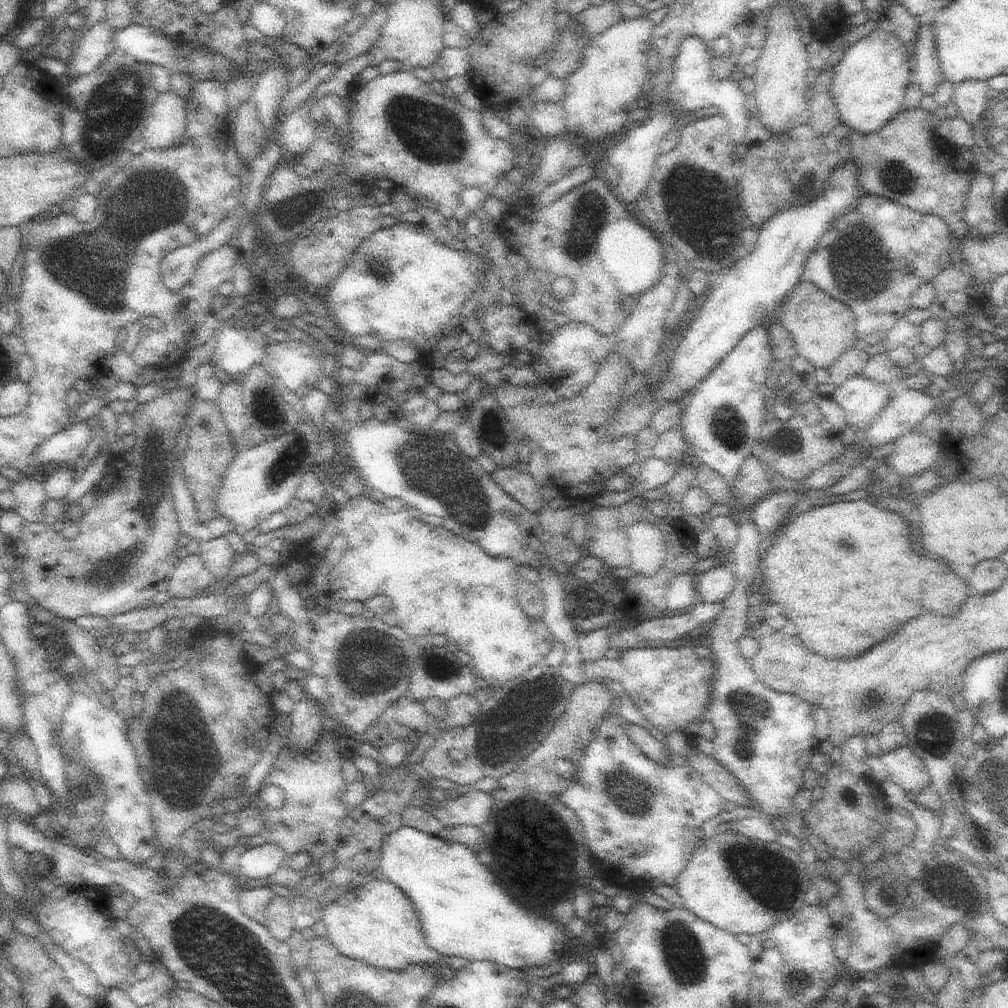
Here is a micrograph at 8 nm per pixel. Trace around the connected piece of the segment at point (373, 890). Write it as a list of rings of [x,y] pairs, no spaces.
[[[369,878],[361,888],[337,898],[325,908],[321,920],[327,926],[327,938],[339,954],[369,966],[401,972],[409,966],[433,966],[443,962],[443,956],[429,946],[411,898],[385,878]]]

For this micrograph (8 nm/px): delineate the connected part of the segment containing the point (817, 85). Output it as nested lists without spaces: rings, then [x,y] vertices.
[[[833,68],[831,70],[819,70],[819,76],[809,86],[809,126],[823,138],[825,134],[831,134],[837,126],[841,126],[841,114],[835,108],[833,96],[831,96],[831,84],[833,84]]]

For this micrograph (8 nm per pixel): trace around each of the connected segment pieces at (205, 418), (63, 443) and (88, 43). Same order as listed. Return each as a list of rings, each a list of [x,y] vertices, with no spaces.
[[[205,400],[195,402],[193,410],[187,414],[187,448],[181,456],[181,464],[183,464],[187,488],[191,490],[199,518],[203,522],[209,522],[217,516],[213,494],[219,490],[221,480],[235,456],[237,456],[235,440],[225,424],[225,418],[221,416],[217,402],[205,402]]]
[[[71,422],[69,428],[41,442],[39,450],[33,452],[33,460],[37,466],[59,462],[59,464],[69,464],[71,468],[75,468],[85,448],[91,444],[91,438],[93,438],[93,430],[91,426],[87,426],[87,422],[83,424]]]
[[[97,22],[85,34],[79,36],[73,56],[67,62],[67,68],[75,76],[87,76],[97,72],[97,68],[115,52],[115,34],[119,30],[109,22]]]

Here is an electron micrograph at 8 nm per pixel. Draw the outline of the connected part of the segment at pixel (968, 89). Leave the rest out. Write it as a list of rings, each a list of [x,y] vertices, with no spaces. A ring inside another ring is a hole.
[[[967,80],[961,84],[953,84],[953,88],[955,94],[951,96],[951,100],[957,106],[957,116],[975,128],[987,108],[987,102],[995,98],[997,92],[981,80]]]

